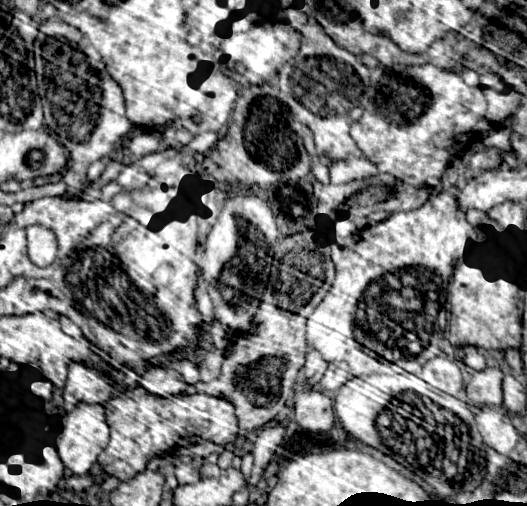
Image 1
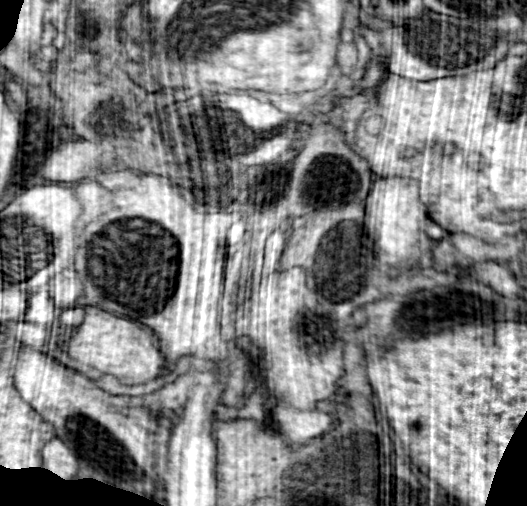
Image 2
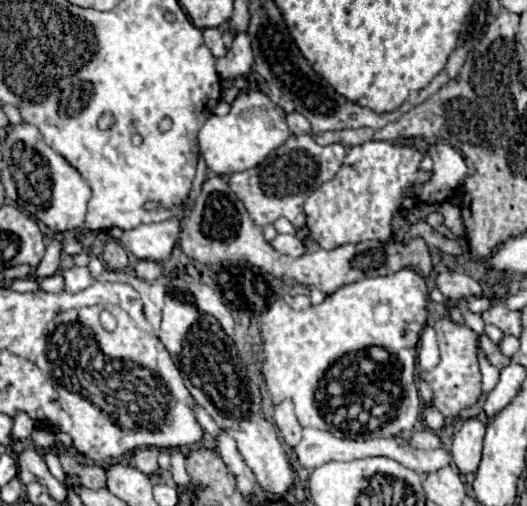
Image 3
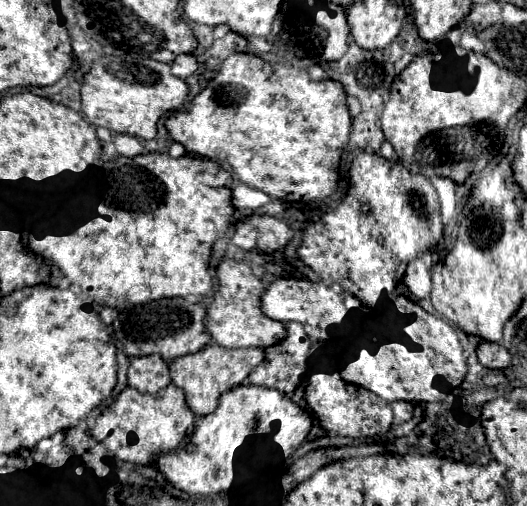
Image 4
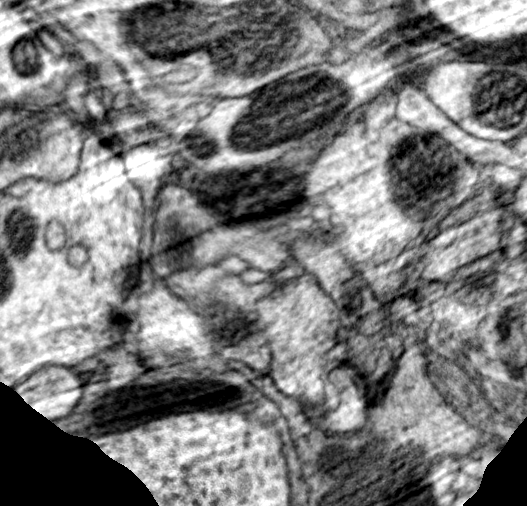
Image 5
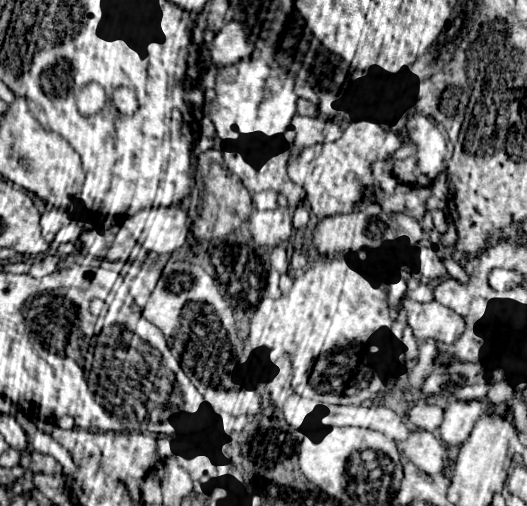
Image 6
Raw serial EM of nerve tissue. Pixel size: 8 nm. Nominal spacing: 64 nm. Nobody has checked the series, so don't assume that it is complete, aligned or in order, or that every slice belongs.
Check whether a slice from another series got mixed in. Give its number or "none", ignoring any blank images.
4

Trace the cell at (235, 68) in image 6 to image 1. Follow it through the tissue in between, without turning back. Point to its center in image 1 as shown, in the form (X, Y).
(252, 57)

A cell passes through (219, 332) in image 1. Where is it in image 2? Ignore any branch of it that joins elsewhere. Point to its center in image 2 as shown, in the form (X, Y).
(153, 102)

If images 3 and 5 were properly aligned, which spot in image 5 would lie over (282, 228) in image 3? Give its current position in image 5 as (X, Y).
(251, 274)

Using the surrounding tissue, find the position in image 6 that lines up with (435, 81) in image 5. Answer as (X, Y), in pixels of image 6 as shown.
(301, 449)

